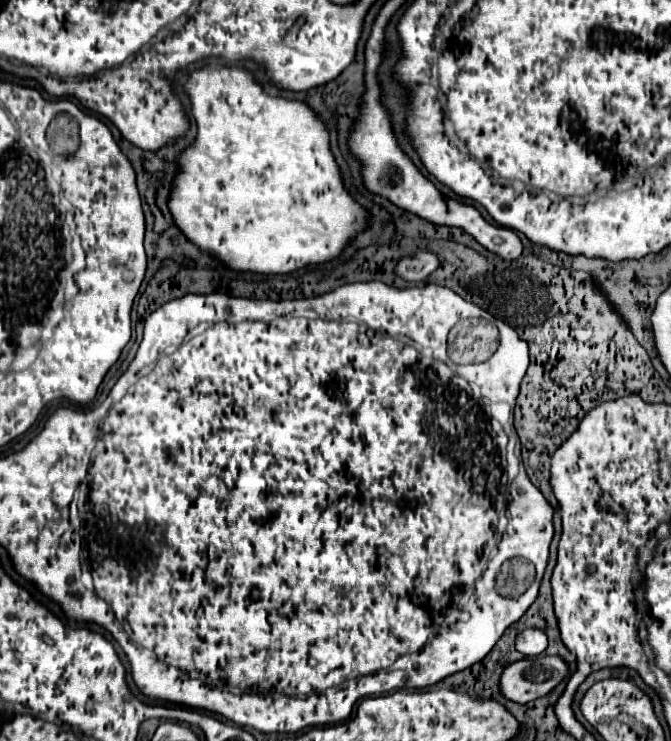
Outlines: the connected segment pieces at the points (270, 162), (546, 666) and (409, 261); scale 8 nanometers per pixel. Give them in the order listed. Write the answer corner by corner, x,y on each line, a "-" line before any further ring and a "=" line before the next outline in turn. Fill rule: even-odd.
205,66
197,72
191,72
185,78
185,90
191,98
191,112
197,122
197,140
191,148
187,148
181,158
179,158
179,172
177,178
173,180
173,190
171,190
171,200
169,200
169,210
183,230
183,234
201,250
211,252
217,256
221,262
225,262
233,270
243,270
243,272
261,272
261,274
287,274
291,270
297,270
307,264
319,264
327,262
335,256
341,254
345,244
367,226
369,214
347,194
341,182
341,172
339,166
329,150
329,132
325,130
323,122
315,116
315,112
295,100
287,100
281,96
271,96
267,94
255,78
243,70
243,68
227,68
227,66
=
559,656
523,658
505,666
499,678
499,690
507,700
527,704
551,692
567,672
567,664
=
417,252
413,256
399,258
395,264
395,274
407,282
421,282
425,280
435,268
439,266
439,260
431,252

